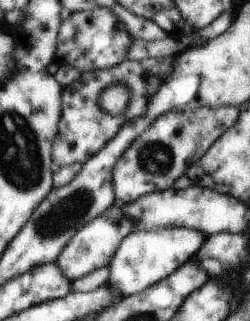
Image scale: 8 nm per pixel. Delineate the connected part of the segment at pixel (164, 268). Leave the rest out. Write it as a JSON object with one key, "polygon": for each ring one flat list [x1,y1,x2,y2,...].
{"polygon":[[155,228,151,230,134,230,127,235,108,266,106,285,116,294,117,298,129,298,148,290,155,283,174,274,189,259,195,257,206,242,200,230,190,228]]}

